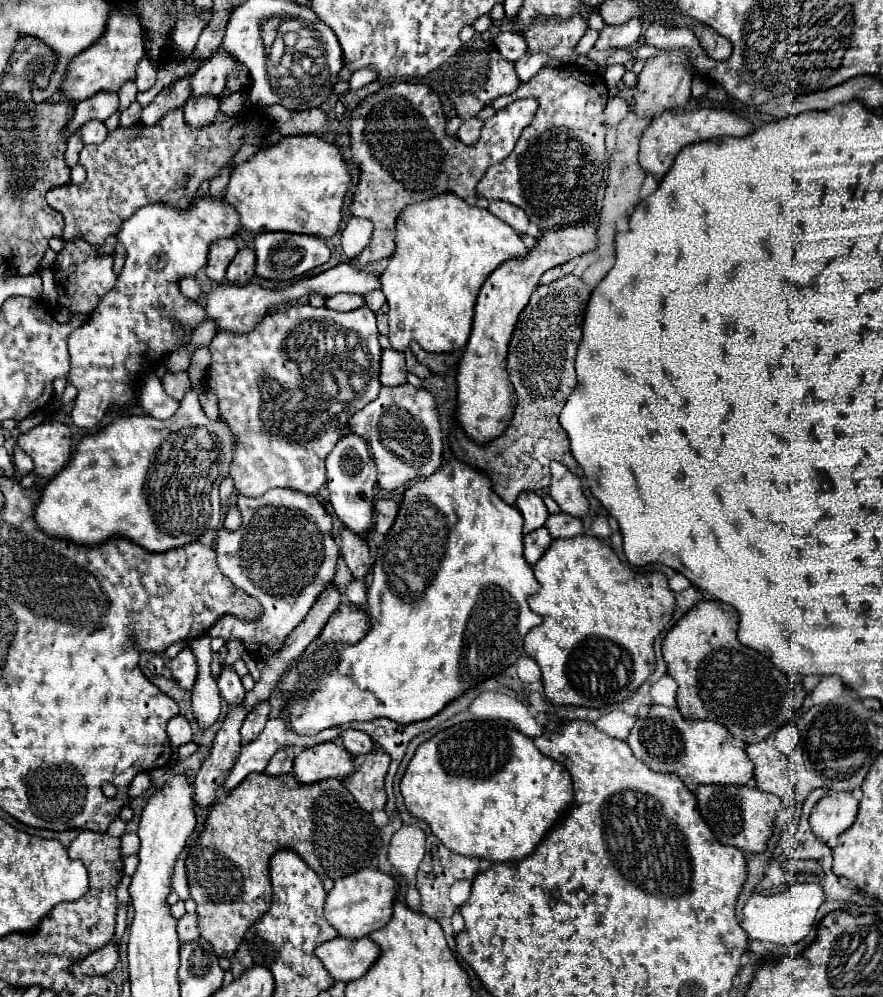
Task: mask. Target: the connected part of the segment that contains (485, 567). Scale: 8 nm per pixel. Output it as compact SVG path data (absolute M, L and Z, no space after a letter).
M456 458L442 462L442 466L432 476L422 478L422 480L414 482L412 486L408 486L404 492L404 498L400 502L398 516L396 516L392 528L388 530L382 546L378 546L376 564L372 568L372 584L368 588L370 630L358 644L352 644L352 646L338 648L338 646L312 644L298 660L294 660L290 664L282 684L278 686L282 690L282 696L288 698L288 702L284 702L284 704L290 708L292 730L298 730L298 734L304 734L304 736L312 736L312 734L318 734L320 730L330 728L330 726L374 720L374 718L382 718L382 716L396 720L396 722L406 722L406 724L418 722L422 718L430 718L430 714L438 714L438 710L442 710L442 706L446 706L446 702L450 702L450 698L466 692L468 688L472 688L472 686L488 680L490 676L496 676L498 672L506 670L508 666L512 666L524 652L522 642L524 642L526 632L542 622L542 616L534 614L526 602L530 594L536 594L540 590L540 586L538 586L538 580L534 578L532 566L524 560L524 532L522 532L522 528L524 528L522 514L518 512L516 506L508 506L506 502L502 502L502 498L492 490L492 482L490 482L488 474L484 474L478 468L468 466Z

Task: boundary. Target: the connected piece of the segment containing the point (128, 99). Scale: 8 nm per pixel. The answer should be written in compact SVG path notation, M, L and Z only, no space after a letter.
M130 80L130 82L126 82L120 90L118 90L118 96L120 96L120 112L124 110L124 108L128 108L134 100L136 100L136 82L134 80Z

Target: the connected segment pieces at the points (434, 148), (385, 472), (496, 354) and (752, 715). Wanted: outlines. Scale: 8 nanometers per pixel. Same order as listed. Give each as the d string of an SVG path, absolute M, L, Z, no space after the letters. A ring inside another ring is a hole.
M398 82L366 96L354 110L350 120L350 152L352 162L358 166L360 182L350 210L354 216L364 216L374 224L370 244L354 258L360 266L378 262L392 254L394 222L404 206L442 192L454 192L460 198L470 200L470 204L476 204L476 184L484 176L486 168L502 162L514 150L520 132L534 120L538 110L534 98L516 100L485 120L480 138L472 146L466 146L458 136L446 134L446 116L440 100L434 102L434 98L440 98L438 92L426 84ZM384 118L394 118L394 122L384 124Z
M402 384L396 388L382 386L378 398L366 404L360 412L356 412L350 418L350 426L352 426L352 432L366 438L370 446L370 456L378 468L378 486L384 490L396 490L408 480L432 474L442 462L442 434L440 434L438 410L436 410L434 396L426 388L414 388L412 384Z
M598 214L590 220L582 218L564 228L552 228L540 232L536 238L536 246L528 250L524 258L510 258L498 266L488 280L482 284L476 310L474 324L468 344L464 348L464 356L458 366L458 420L464 432L470 434L476 442L488 442L506 430L510 416L514 414L514 390L510 388L506 374L506 354L512 338L514 324L518 322L520 312L528 304L532 292L538 288L540 276L554 266L560 266L568 260L574 260L586 252L596 248L596 232L598 232Z
M700 600L696 608L690 608L664 636L662 654L668 664L668 674L678 682L676 702L682 716L714 720L722 724L736 740L744 740L746 744L750 744L764 740L782 724L786 724L790 720L790 714L794 714L794 710L802 706L806 692L802 688L802 676L786 674L758 650L740 644L736 638L736 630L738 612L734 606L720 600Z

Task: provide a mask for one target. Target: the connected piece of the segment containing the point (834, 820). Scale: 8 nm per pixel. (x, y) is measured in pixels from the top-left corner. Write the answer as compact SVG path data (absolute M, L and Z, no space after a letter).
M828 792L816 802L810 814L810 828L820 840L830 842L852 826L856 814L858 800L852 792Z

